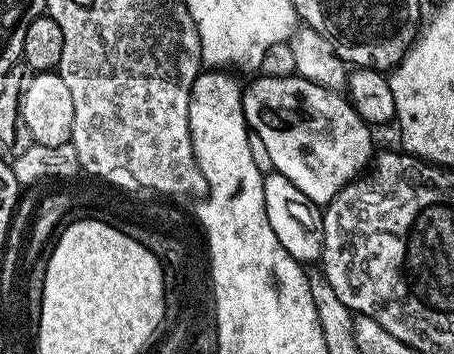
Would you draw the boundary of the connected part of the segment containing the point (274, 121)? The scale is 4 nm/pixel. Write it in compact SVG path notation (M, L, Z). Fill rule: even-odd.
M261 75L258 78L258 81L246 84L241 95L245 122L249 124L252 132L259 135L259 139L263 139L263 144L271 154L274 170L282 173L295 187L299 187L299 191L303 191L303 195L307 195L307 199L314 205L318 207L328 205L343 186L362 176L363 170L374 160L372 133L374 130L370 122L363 120L340 92L330 92L306 78L298 75L292 77Z

